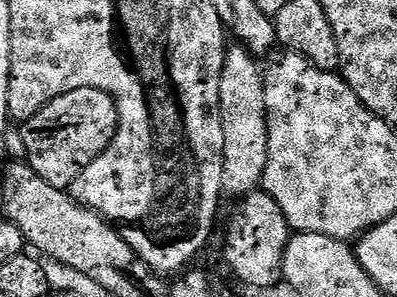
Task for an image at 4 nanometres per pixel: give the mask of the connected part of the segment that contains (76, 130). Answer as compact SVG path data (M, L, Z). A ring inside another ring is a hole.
M79 88L54 98L34 118L23 121L24 149L28 155L26 163L50 186L71 189L72 183L110 146L118 130L120 119L116 100L110 94L93 88Z

